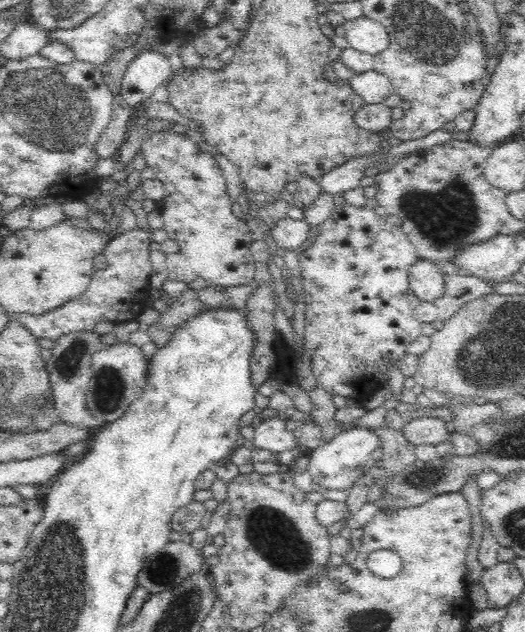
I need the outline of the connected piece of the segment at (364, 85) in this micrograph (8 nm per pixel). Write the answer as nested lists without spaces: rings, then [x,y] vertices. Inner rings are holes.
[[[370,70],[351,77],[349,81],[353,92],[363,99],[365,104],[383,102],[392,94],[391,81],[385,76]]]

